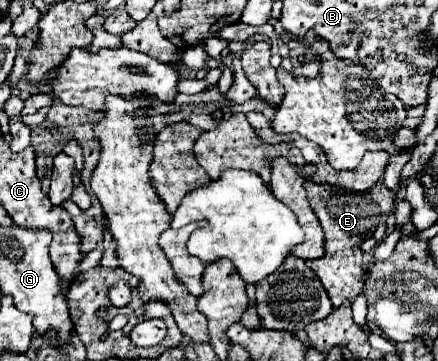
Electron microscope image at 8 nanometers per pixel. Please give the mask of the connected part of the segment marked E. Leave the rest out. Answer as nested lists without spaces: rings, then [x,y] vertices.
[[[306,181],[306,193],[310,207],[314,209],[316,217],[320,219],[320,225],[326,233],[326,255],[322,259],[310,259],[306,265],[318,275],[318,279],[324,283],[328,297],[334,307],[340,307],[346,299],[354,301],[364,287],[364,267],[362,267],[362,251],[360,243],[374,235],[380,221],[388,221],[394,209],[396,195],[382,185],[376,185],[376,189],[370,189],[368,193],[346,193],[340,189],[334,189],[324,183]]]

